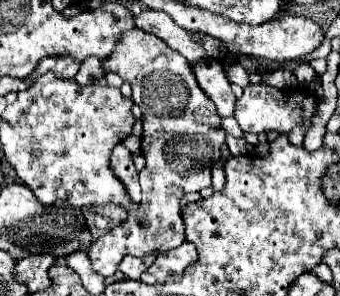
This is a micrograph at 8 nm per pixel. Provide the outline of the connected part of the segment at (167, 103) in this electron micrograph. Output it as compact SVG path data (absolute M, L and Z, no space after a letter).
M131 30L125 32L121 42L117 44L115 52L111 54L109 60L105 60L105 70L107 73L119 74L125 82L129 82L132 88L132 99L135 104L139 104L143 112L143 136L141 136L141 152L145 156L145 168L139 172L141 178L141 188L143 188L143 222L137 222L133 216L129 216L119 228L113 228L111 232L105 232L99 240L93 242L91 246L91 262L93 270L111 276L117 270L117 264L123 260L123 256L133 254L133 256L149 256L159 250L171 250L177 248L179 244L185 242L183 236L183 218L179 214L179 200L187 192L199 192L207 186L211 186L211 168L215 162L221 160L221 146L225 144L227 132L221 126L221 118L215 110L215 104L211 104L211 98L199 88L195 80L195 72L191 72L189 60L167 46L161 38L155 34L143 32L143 30Z

